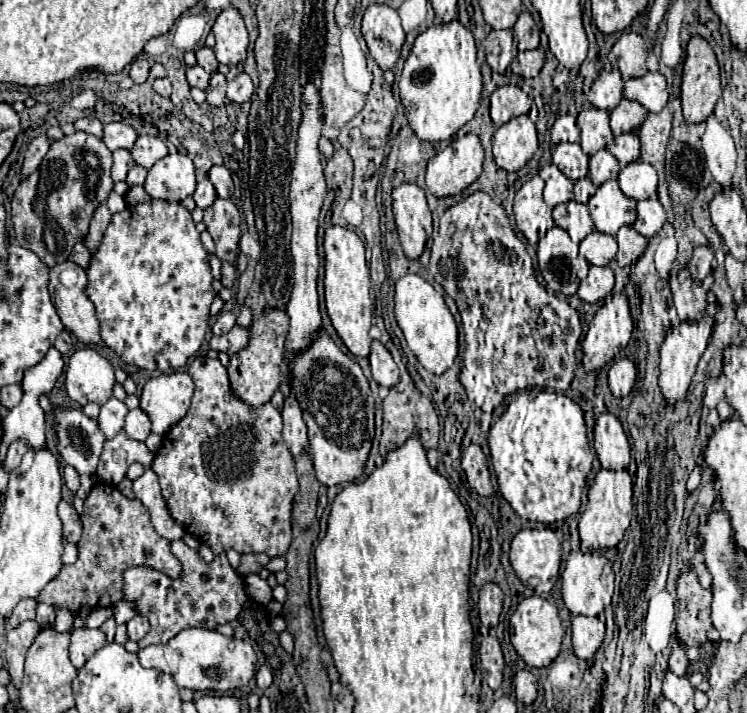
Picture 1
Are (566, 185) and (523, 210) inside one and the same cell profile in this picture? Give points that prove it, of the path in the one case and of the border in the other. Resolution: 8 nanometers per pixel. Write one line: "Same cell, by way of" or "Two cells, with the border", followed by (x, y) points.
Two cells, with the border (538, 175), (545, 181), (545, 187), (543, 190), (544, 201), (546, 202), (546, 205), (548, 205), (549, 208), (553, 208)

